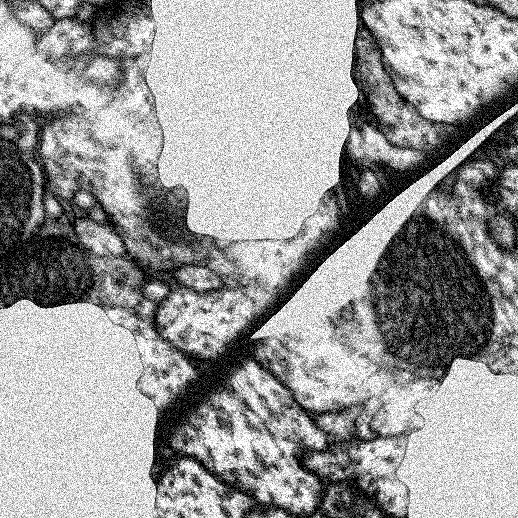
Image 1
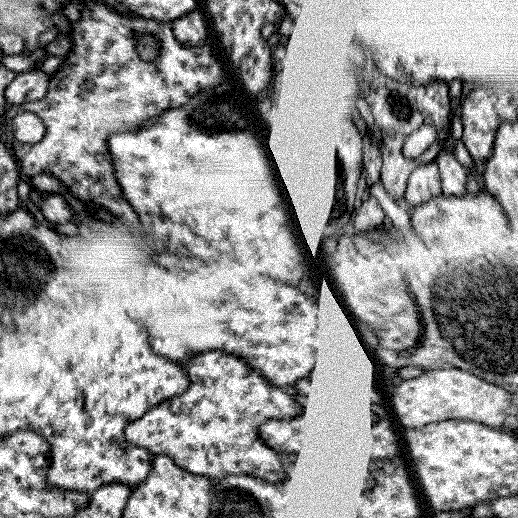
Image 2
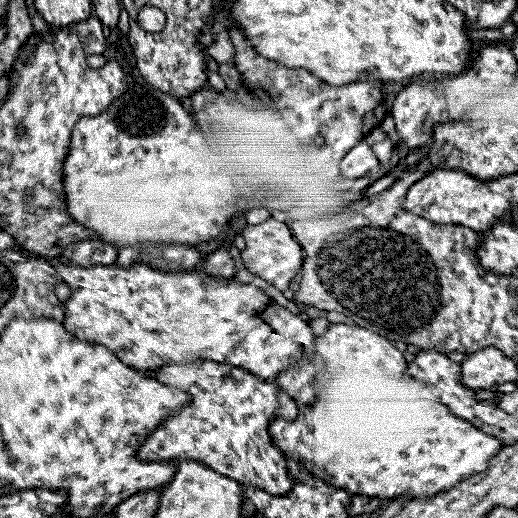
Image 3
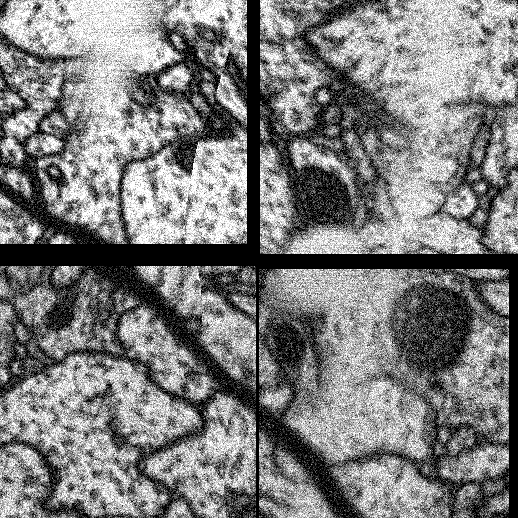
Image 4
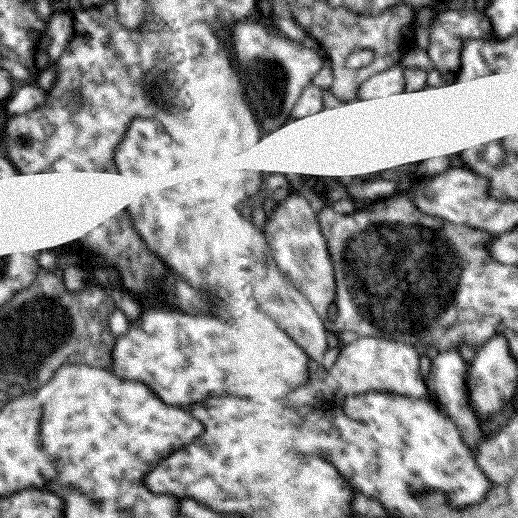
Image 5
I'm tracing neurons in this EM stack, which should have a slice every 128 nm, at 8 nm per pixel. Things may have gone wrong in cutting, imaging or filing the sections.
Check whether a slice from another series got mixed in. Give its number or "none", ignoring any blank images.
none

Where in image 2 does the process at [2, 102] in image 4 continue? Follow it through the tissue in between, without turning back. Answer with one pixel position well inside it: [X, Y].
[10, 44]

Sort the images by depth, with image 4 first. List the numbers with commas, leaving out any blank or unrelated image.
4, 2, 5, 3, 1

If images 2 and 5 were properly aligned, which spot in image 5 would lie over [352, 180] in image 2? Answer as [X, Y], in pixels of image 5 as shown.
[291, 83]

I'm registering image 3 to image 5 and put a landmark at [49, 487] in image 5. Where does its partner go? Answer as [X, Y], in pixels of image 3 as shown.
[30, 485]

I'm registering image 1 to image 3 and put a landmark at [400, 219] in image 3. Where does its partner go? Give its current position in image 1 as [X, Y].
[439, 199]

